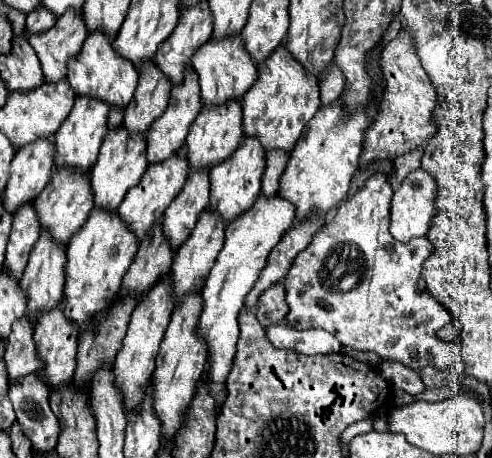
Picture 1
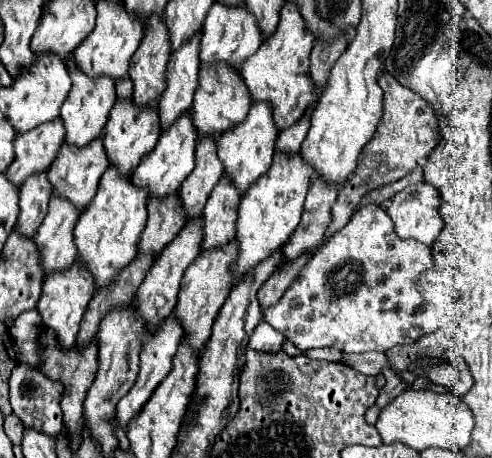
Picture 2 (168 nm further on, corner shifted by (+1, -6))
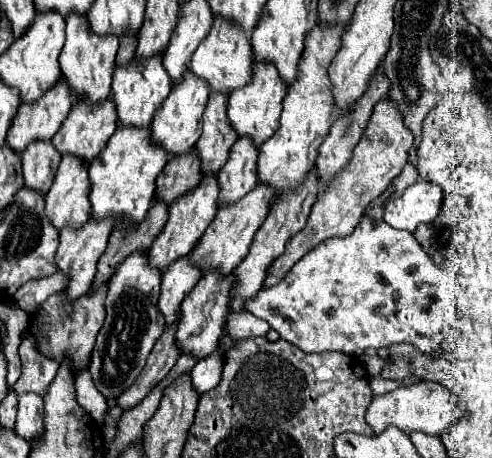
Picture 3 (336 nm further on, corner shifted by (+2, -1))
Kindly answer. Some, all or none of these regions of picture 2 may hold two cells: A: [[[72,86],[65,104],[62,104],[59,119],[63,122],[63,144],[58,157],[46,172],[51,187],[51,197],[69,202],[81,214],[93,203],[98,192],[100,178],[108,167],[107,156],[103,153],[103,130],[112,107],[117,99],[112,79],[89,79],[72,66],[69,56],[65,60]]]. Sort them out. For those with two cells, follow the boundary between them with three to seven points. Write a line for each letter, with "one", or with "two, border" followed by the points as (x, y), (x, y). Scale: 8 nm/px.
A: two, border (100, 138), (79, 149), (65, 142), (63, 143)

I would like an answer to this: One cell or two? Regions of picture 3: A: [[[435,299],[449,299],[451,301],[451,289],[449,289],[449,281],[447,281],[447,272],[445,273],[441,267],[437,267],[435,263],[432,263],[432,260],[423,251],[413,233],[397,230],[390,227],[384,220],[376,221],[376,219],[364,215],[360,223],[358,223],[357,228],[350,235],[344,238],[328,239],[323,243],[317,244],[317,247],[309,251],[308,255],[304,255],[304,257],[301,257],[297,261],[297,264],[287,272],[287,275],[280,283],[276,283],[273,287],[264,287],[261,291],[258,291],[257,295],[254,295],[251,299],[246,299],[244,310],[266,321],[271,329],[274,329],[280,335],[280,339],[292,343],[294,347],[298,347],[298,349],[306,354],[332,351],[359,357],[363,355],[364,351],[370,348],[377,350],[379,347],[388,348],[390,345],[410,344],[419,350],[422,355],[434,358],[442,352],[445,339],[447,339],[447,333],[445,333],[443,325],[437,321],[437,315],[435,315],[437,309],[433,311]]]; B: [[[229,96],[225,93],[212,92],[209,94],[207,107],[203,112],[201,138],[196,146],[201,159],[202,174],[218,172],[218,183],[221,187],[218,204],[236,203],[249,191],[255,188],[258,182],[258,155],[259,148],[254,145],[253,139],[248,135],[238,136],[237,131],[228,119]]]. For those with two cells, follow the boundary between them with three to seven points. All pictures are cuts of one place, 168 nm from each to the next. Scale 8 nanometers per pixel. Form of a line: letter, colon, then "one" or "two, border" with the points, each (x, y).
A: one
B: two, border (238, 136), (230, 147), (228, 157), (218, 172)

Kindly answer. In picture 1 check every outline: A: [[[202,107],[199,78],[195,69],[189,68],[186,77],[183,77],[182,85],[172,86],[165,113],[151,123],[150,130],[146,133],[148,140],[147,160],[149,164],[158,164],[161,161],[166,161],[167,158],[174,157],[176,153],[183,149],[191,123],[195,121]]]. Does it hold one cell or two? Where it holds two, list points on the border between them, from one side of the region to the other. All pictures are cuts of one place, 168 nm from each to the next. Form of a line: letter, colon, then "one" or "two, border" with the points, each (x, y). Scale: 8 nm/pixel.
A: one

